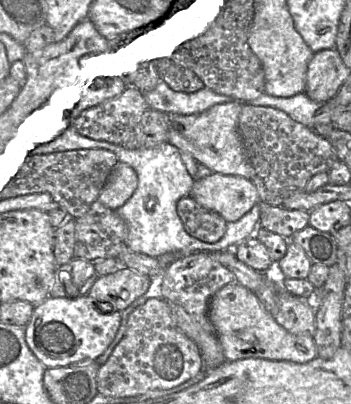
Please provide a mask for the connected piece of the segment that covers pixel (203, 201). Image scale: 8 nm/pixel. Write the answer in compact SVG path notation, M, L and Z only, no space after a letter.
M214 172L195 180L190 196L201 206L220 214L228 223L238 221L260 202L252 180Z

